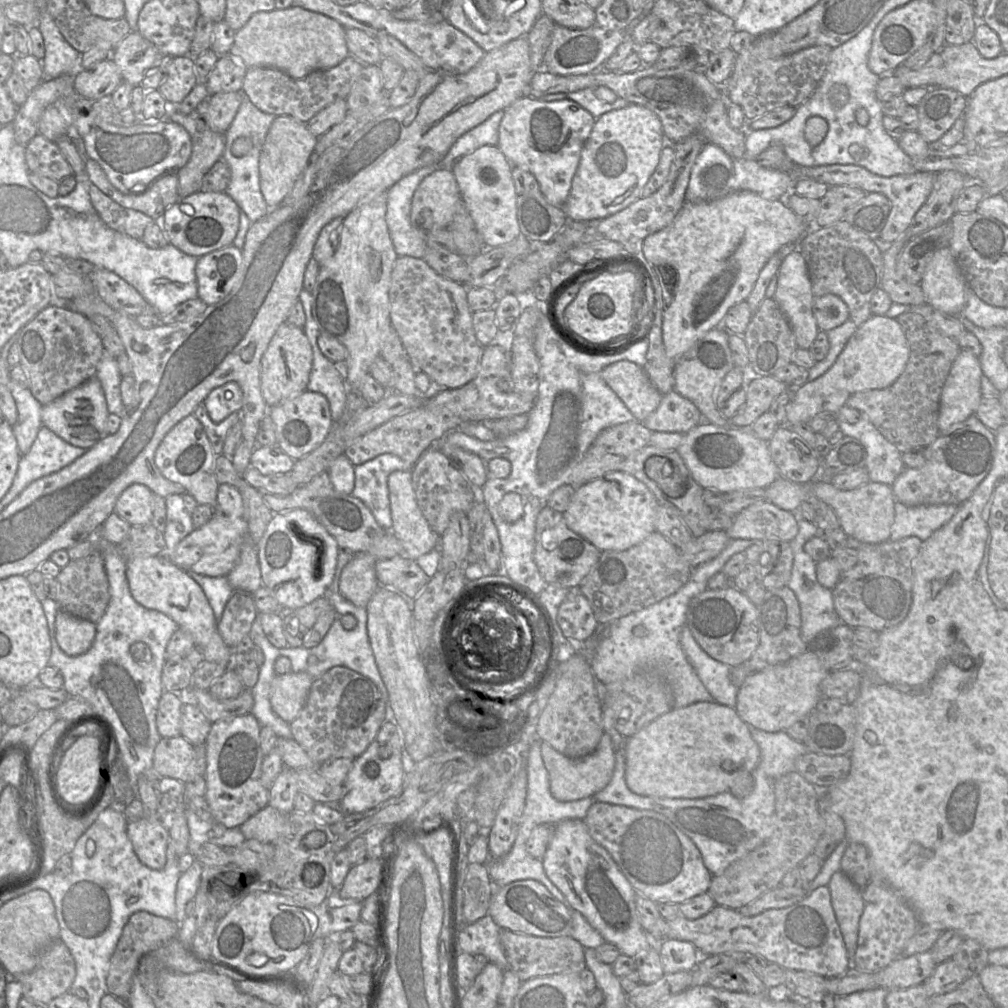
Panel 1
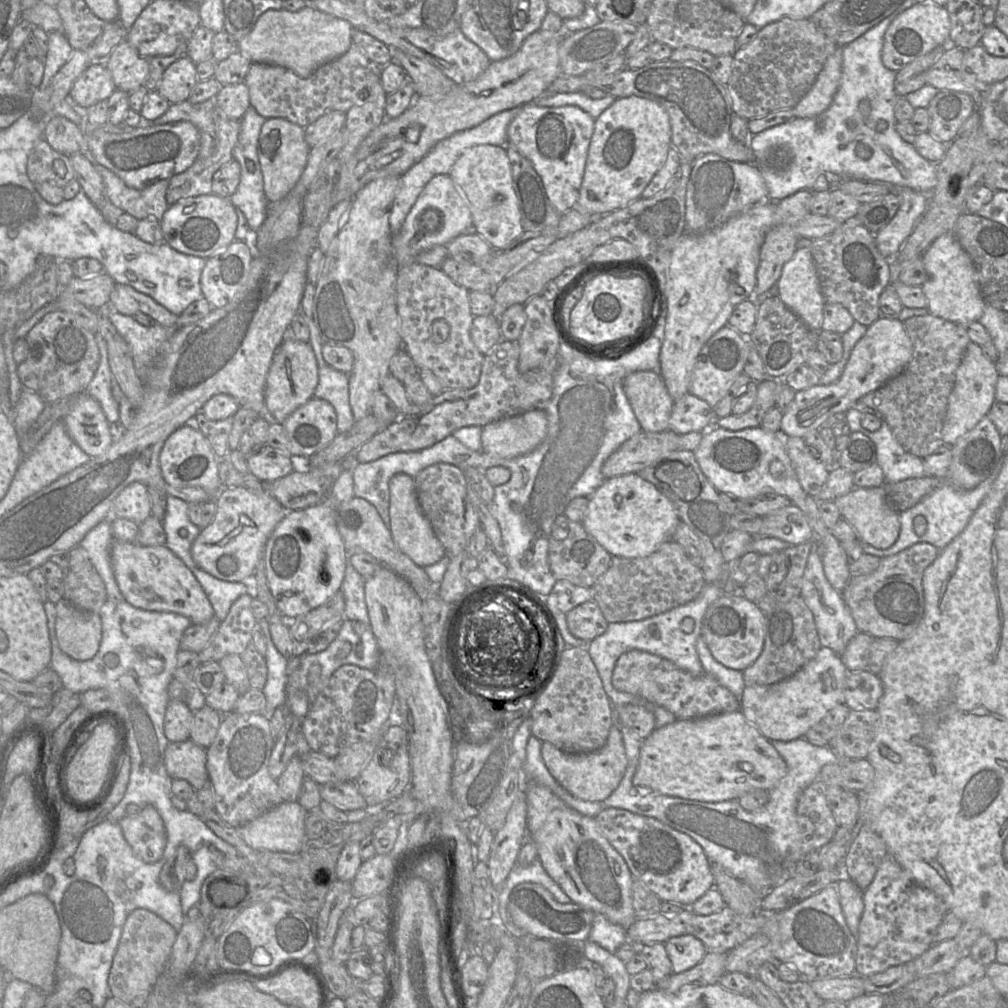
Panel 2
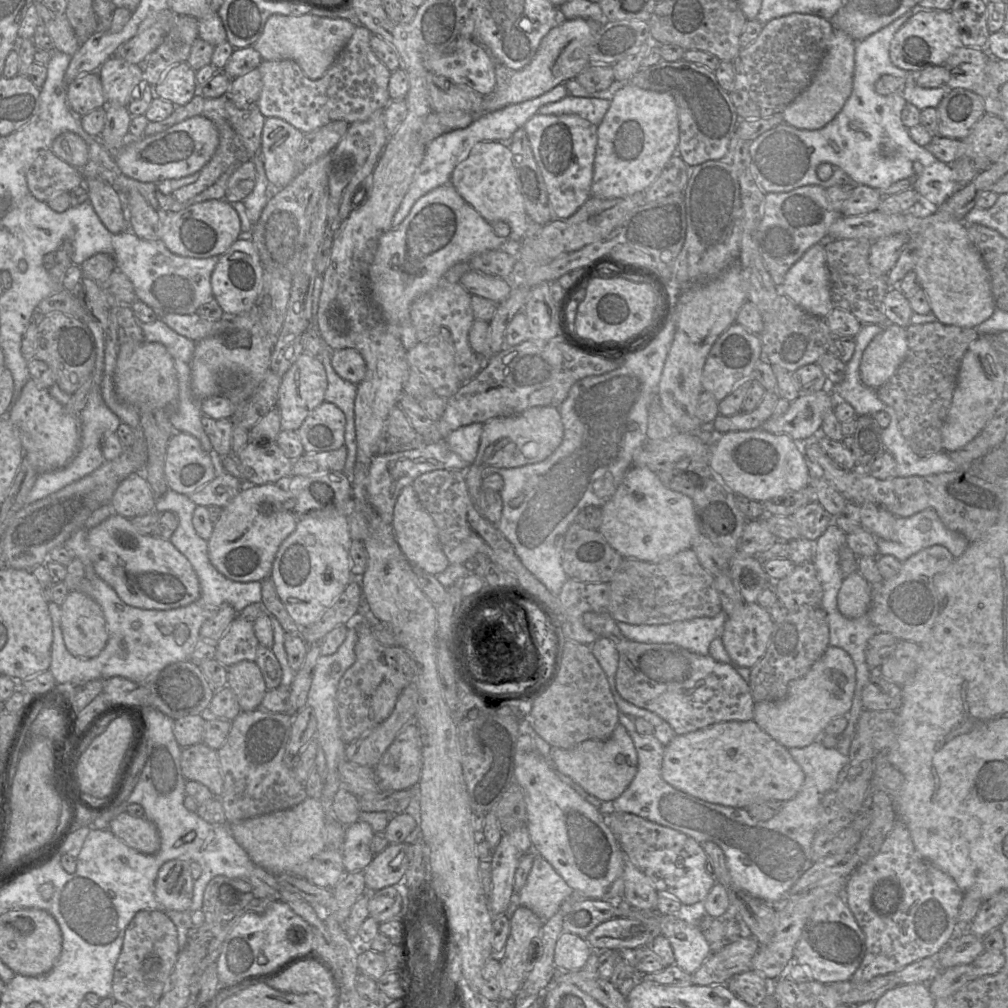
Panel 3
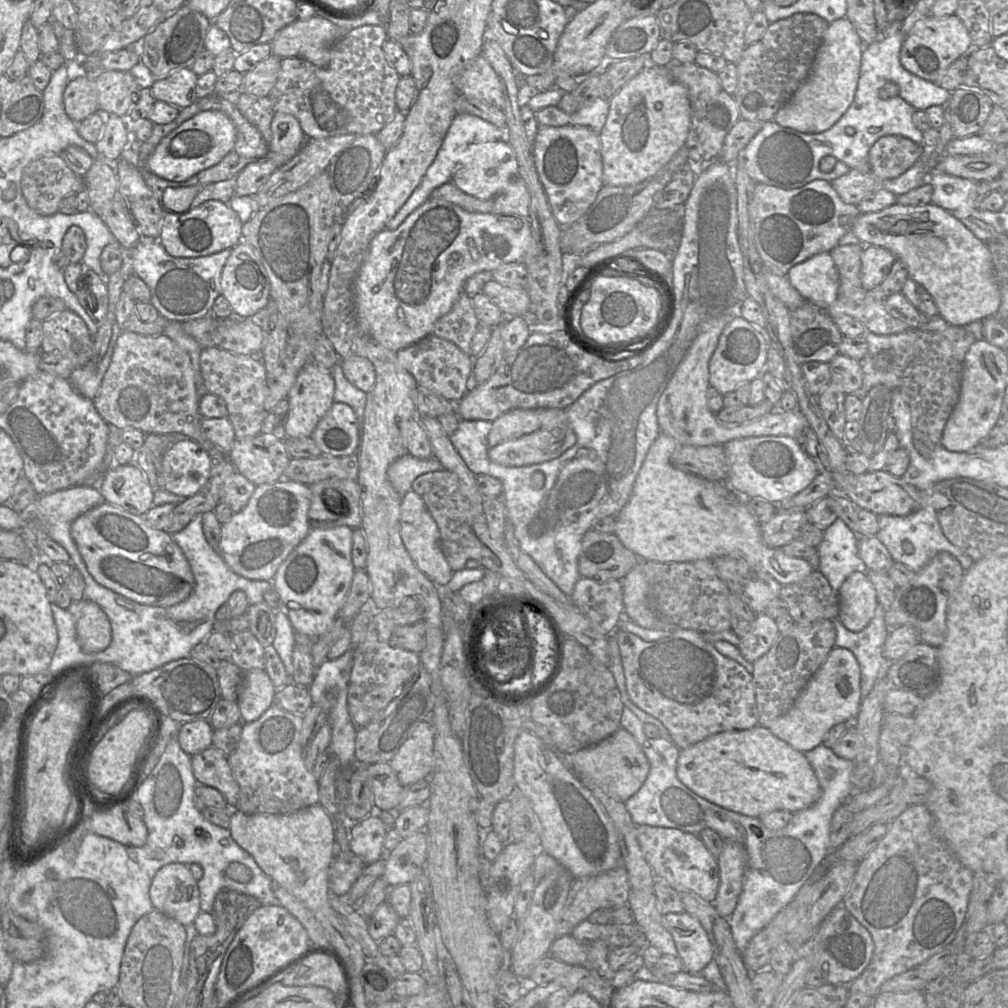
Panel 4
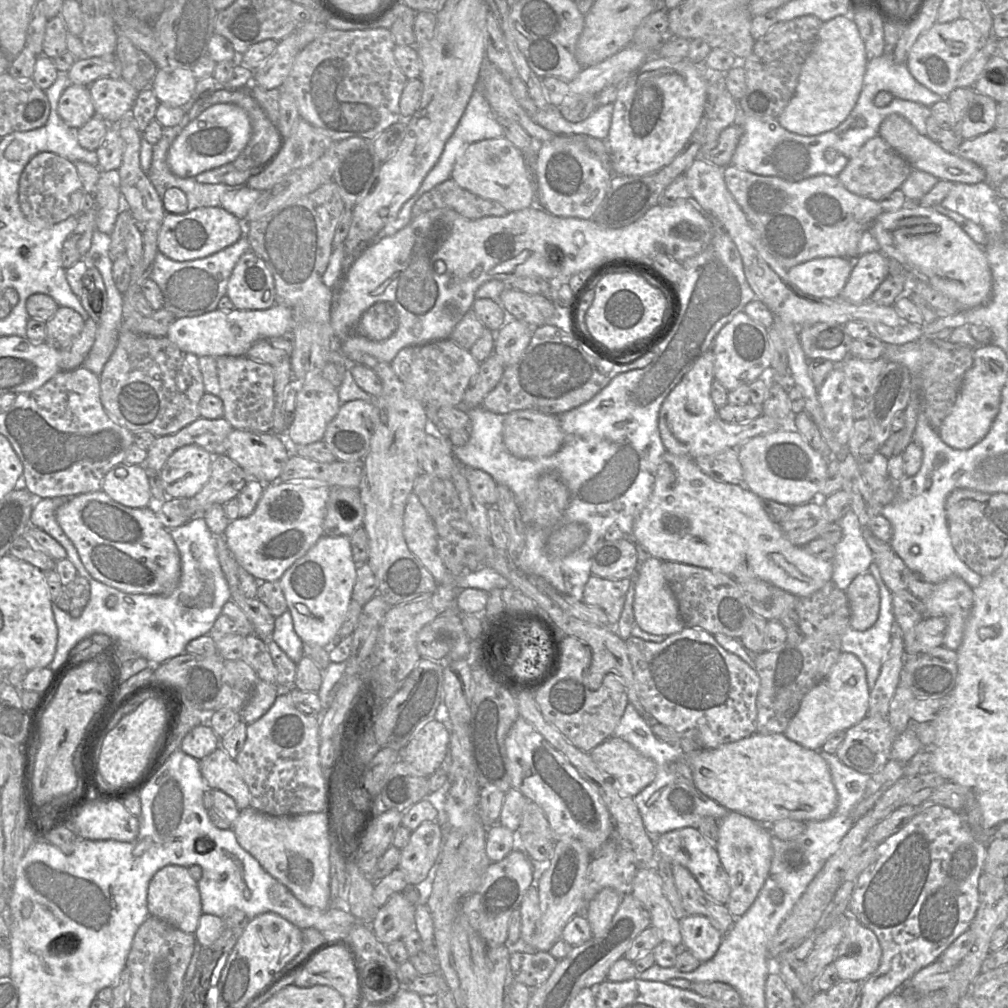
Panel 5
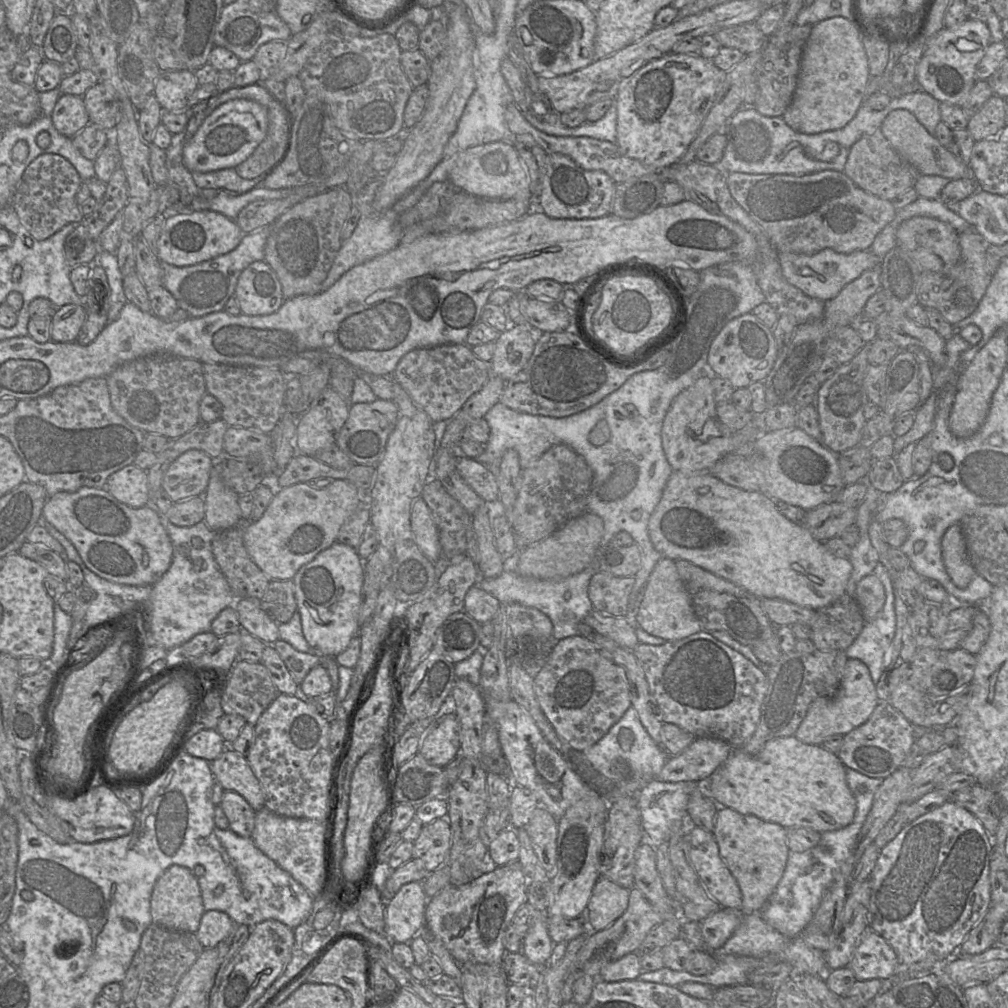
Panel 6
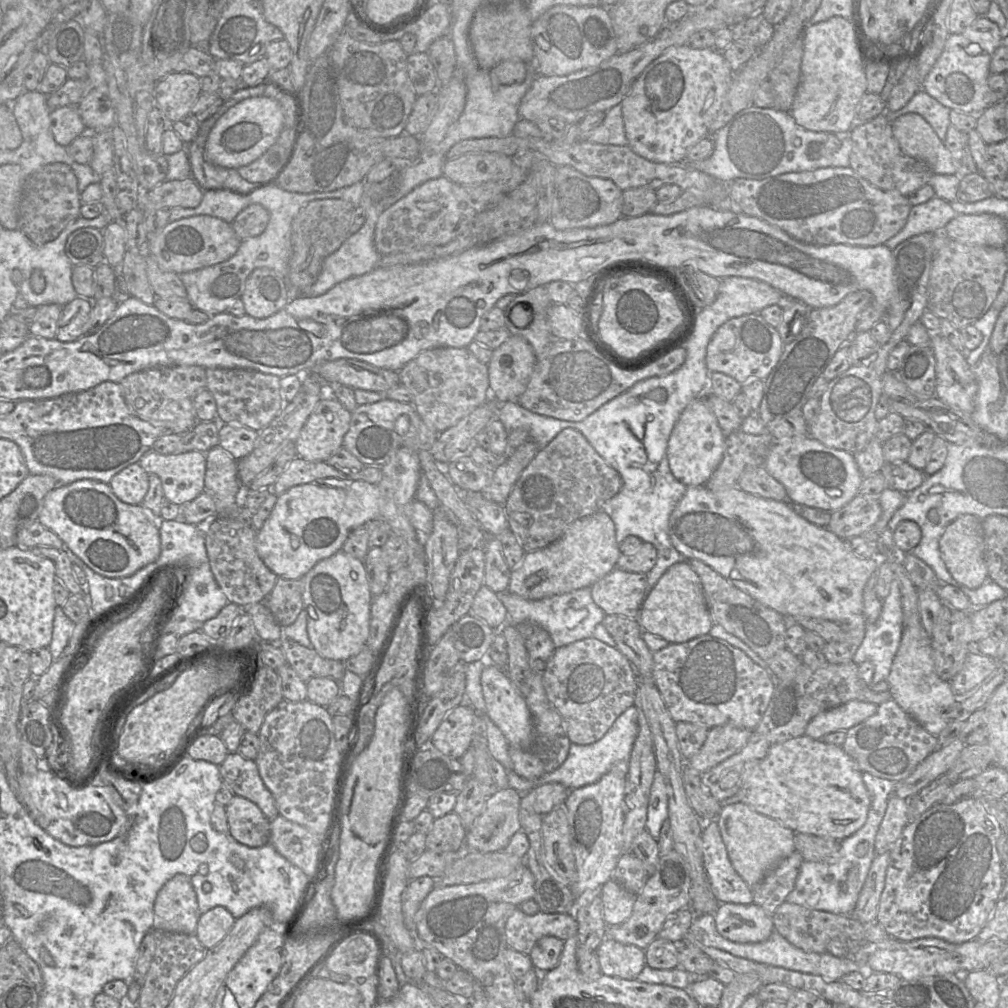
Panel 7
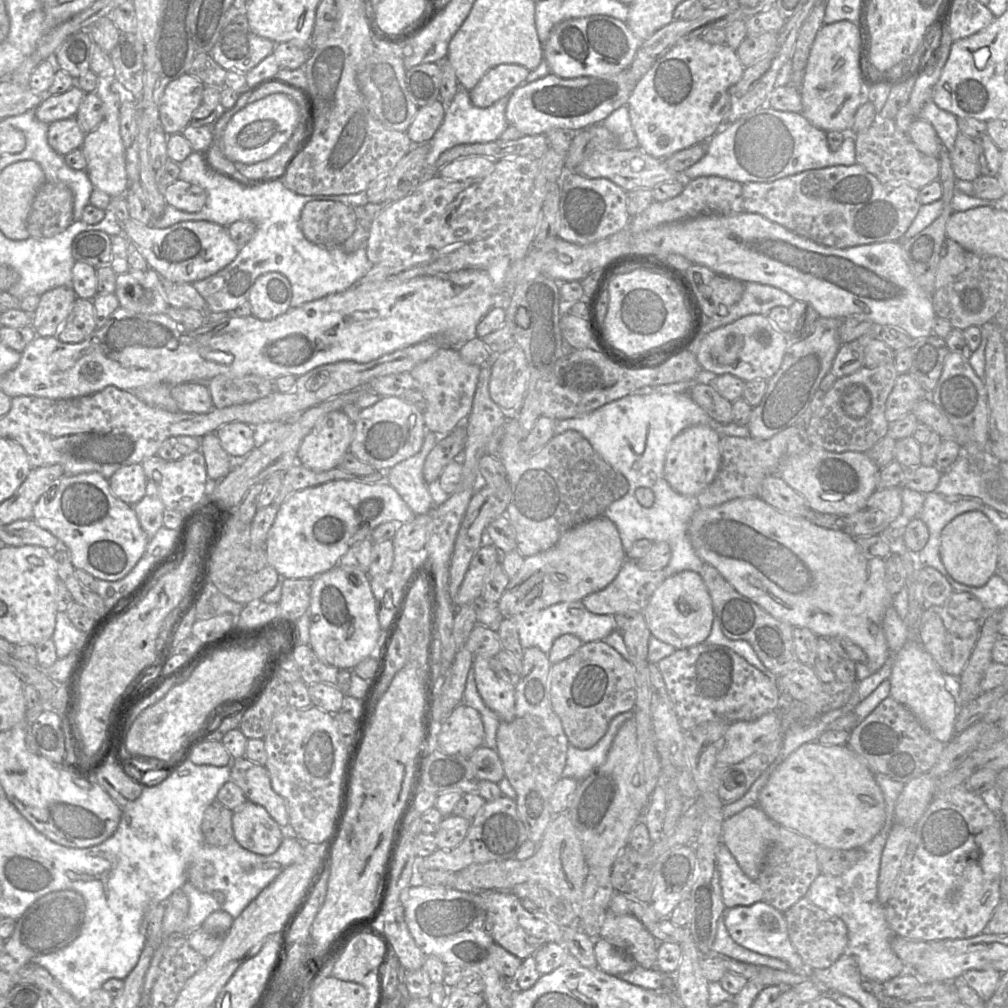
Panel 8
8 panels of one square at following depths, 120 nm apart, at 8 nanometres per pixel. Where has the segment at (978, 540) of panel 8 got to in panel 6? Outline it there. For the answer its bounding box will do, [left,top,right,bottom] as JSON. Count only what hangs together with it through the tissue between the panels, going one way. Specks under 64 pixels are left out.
[941,523,978,588]

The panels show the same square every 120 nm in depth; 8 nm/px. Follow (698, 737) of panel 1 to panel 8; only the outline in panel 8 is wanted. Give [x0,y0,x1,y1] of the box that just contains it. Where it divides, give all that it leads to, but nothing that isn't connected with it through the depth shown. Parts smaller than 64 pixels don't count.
[757,740,885,849]

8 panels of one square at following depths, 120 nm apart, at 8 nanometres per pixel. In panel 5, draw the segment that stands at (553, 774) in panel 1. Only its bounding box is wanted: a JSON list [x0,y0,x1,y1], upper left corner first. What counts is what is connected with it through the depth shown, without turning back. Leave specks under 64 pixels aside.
[589,736,656,796]

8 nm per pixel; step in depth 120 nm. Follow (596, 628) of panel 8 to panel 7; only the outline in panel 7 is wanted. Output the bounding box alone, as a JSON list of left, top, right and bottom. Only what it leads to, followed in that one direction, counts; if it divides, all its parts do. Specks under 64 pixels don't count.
[497,587,606,648]

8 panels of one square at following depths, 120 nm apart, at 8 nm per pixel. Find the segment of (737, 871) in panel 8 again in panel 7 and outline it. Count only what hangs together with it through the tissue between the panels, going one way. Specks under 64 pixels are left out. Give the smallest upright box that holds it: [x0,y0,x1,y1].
[702,820,753,904]

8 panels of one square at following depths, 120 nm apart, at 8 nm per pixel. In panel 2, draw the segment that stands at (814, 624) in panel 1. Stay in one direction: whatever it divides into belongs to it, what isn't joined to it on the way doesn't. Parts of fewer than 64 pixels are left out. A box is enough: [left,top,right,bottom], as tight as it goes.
[800,533,858,655]

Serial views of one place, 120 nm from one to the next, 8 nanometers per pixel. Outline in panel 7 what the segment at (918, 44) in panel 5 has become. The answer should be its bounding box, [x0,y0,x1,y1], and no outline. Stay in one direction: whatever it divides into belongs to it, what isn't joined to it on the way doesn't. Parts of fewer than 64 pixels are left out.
[922,16,1004,114]

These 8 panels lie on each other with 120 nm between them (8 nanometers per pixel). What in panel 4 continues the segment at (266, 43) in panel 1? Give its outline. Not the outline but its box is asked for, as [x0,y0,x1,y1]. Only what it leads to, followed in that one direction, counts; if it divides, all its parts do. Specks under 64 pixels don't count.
[270,16,350,68]

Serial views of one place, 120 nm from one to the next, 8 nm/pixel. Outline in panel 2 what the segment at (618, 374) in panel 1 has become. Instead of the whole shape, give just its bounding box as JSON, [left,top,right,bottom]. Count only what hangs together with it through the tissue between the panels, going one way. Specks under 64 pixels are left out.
[623,370,674,431]

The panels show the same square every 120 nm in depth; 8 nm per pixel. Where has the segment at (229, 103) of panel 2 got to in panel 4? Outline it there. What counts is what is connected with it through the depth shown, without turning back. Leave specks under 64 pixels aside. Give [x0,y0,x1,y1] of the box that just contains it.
[241,54,281,97]

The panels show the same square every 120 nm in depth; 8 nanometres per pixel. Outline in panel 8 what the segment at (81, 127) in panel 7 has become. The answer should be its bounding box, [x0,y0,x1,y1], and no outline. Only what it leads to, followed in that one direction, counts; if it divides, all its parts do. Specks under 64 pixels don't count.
[47,117,83,156]

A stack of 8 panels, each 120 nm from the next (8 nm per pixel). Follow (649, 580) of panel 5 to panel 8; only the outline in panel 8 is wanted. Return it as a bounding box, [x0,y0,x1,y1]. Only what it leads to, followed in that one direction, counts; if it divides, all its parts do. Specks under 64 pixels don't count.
[643,570,715,650]

